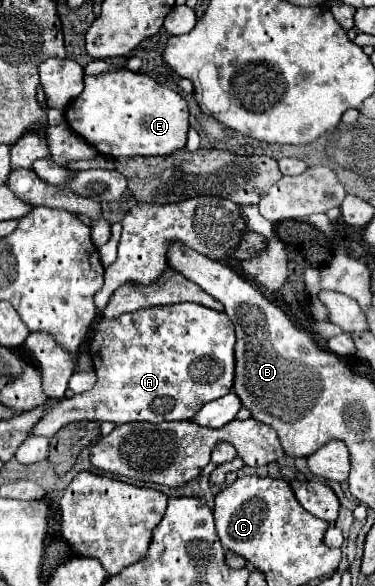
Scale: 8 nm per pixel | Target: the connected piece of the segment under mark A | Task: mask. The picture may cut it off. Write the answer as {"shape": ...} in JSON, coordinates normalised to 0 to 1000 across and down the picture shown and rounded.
{"shape":[[[488,515],[339,532],[317,543],[264,543],[237,584],[259,655],[184,683],[157,683],[93,724],[77,744],[136,747],[173,724],[243,717],[301,720],[456,720],[509,717],[541,689],[621,662],[627,560],[600,532]]]}

